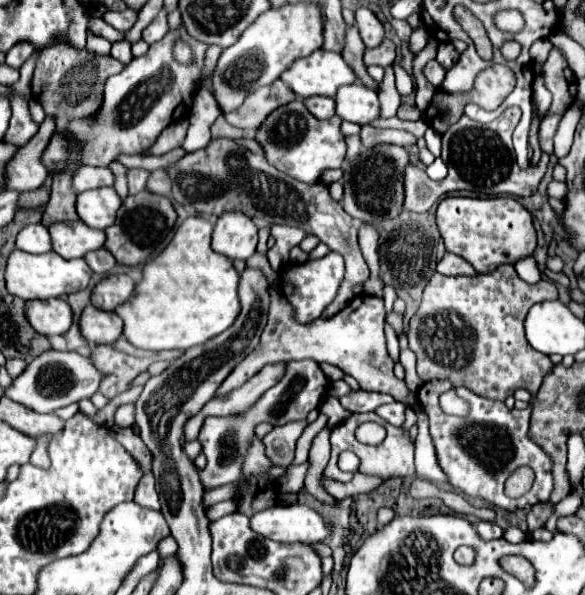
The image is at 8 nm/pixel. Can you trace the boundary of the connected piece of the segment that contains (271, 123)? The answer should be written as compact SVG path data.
M293 100L285 106L279 106L277 110L273 110L265 122L257 128L255 140L261 144L265 158L271 166L275 166L277 170L285 172L287 176L305 182L305 184L317 184L323 170L327 168L339 168L345 152L347 152L347 144L345 144L345 136L341 134L341 118L333 116L333 120L317 120L303 104L303 100Z

